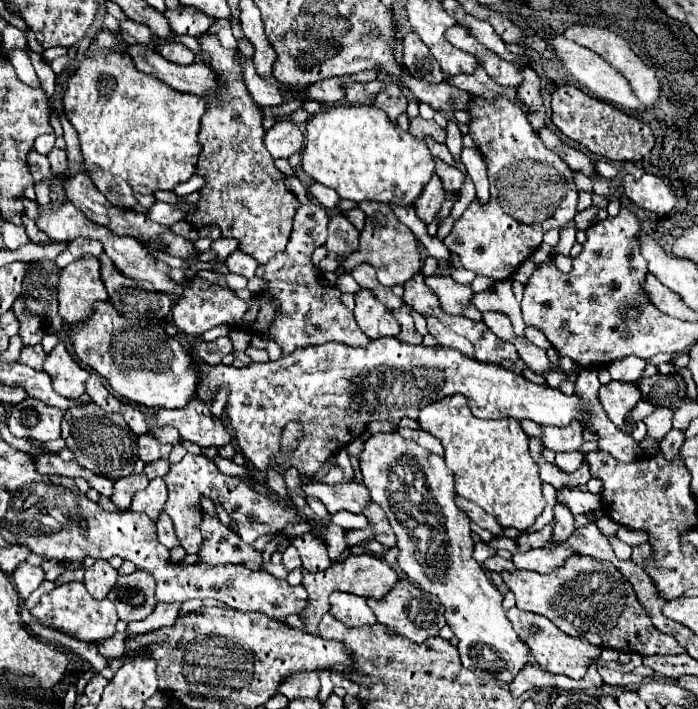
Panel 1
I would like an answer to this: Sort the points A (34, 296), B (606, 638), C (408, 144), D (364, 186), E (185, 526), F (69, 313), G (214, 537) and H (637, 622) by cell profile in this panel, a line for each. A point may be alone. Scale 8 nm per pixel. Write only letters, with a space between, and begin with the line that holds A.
A
B H
C D
E
F
G

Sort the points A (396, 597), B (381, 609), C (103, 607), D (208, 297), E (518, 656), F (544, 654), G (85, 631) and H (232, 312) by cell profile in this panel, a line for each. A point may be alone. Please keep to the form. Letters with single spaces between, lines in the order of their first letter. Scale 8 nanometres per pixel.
A B
C G
D H
E
F

